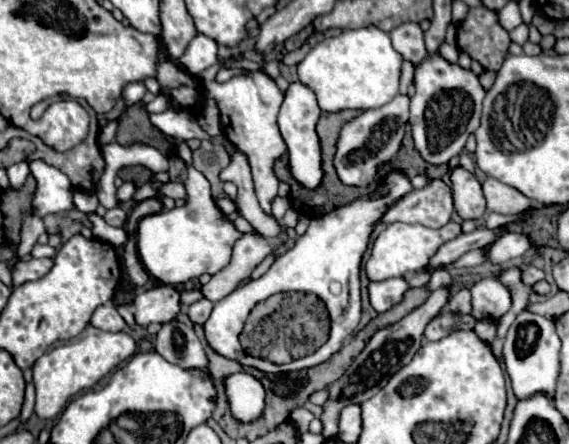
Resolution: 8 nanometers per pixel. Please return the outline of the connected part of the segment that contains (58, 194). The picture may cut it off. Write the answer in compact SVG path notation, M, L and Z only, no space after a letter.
M31 161L29 167L37 181L33 199L33 213L37 217L73 209L73 185L65 173L43 161Z

